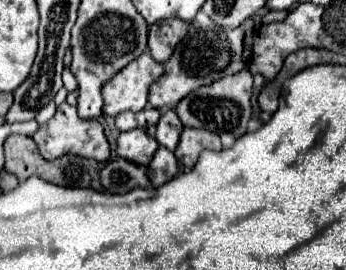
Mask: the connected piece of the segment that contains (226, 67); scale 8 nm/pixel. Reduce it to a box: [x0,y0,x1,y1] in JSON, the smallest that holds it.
[149,19,255,109]

